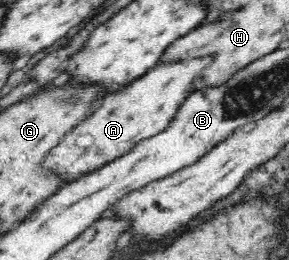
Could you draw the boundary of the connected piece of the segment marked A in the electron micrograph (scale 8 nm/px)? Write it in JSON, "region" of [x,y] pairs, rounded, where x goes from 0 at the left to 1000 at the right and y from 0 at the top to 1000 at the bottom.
{"region":[[[709,212],[592,242],[554,235],[509,281],[349,381],[325,431],[235,504],[211,550],[166,588],[145,638],[201,665],[221,712],[266,688],[273,673],[329,658],[446,588],[488,538],[571,504],[626,400],[675,350],[664,327],[682,292],[692,292],[737,231],[740,212]]]}

